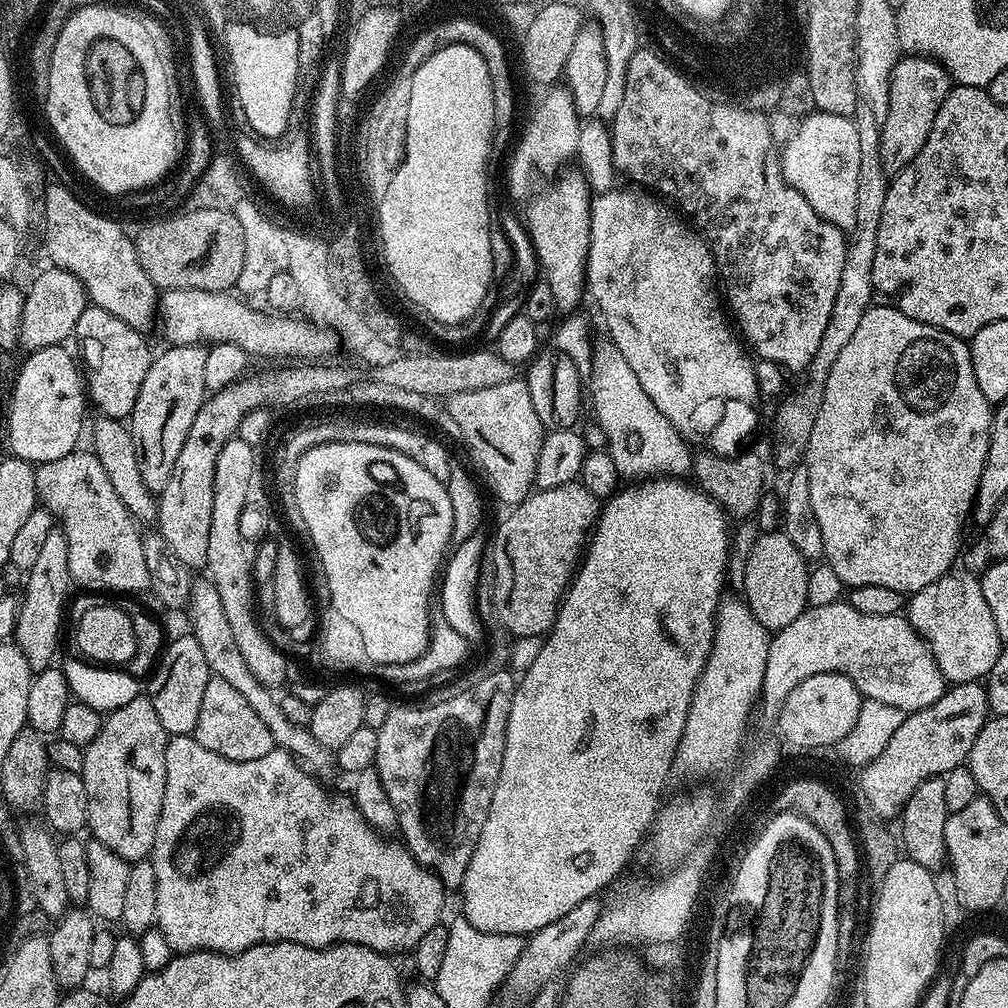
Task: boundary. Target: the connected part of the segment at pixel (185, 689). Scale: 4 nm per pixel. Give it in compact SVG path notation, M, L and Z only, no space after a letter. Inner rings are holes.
M185 634L165 647L147 681L149 684L146 684L146 694L151 698L154 710L169 737L190 736L195 733L198 713L202 707L202 694L206 690L208 679L210 673L206 654L202 654L202 646L198 646L195 636Z

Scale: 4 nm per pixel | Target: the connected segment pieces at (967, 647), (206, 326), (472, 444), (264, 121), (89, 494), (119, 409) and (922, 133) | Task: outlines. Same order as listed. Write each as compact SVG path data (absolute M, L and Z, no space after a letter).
M964 568L953 569L913 593L906 606L906 615L912 628L927 642L945 681L951 685L985 679L1004 647L990 606L983 597L979 577Z
M165 289L159 295L156 314L169 345L234 342L254 358L284 356L294 358L290 360L322 360L325 359L322 357L334 353L337 348L339 350L342 344L338 333L331 327L310 326L304 322L295 322L292 316L252 309L246 301L228 292Z
M517 378L502 386L486 386L486 390L470 390L447 397L450 418L458 422L458 436L468 443L476 464L488 475L492 492L507 506L520 504L533 491L536 483L538 454L546 435L544 423L534 410L528 381Z
M237 29L233 33L230 58L236 62L230 67L230 84L250 126L267 140L275 140L286 131L290 122L291 103L299 77L298 52L299 38L292 30L259 35L250 30Z
M77 450L66 454L66 458L58 458L54 462L46 462L45 464L35 465L36 470L36 495L39 503L47 508L52 513L53 517L58 521L59 527L64 529L66 534L66 550L68 551L68 575L71 583L80 587L80 590L91 590L93 593L101 594L100 592L132 592L128 594L140 594L150 585L150 570L146 568L146 554L142 552L142 535L141 525L130 514L130 510L126 510L126 506L122 506L122 498L118 498L118 493L114 490L114 486L110 482L110 477L107 476L106 470L102 470L102 462L98 462L96 453L91 450Z
M89 306L82 310L82 318L78 318L75 339L80 339L82 356L82 372L86 377L86 396L96 403L100 416L109 416L111 420L124 420L131 417L134 402L138 402L138 390L142 390L142 382L146 378L146 370L150 370L153 349L148 349L145 333L134 330L122 318L114 318L110 310L102 310Z
M901 55L890 78L890 111L886 113L886 126L882 126L880 145L885 172L900 172L918 154L918 150L922 150L934 126L934 118L938 118L938 110L953 87L952 77L937 60L931 60L929 56Z

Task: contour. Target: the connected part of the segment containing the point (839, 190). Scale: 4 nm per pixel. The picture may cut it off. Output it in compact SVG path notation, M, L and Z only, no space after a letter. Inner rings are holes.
M812 110L788 145L783 145L782 167L789 186L798 190L823 220L851 233L858 202L858 130L849 117Z

